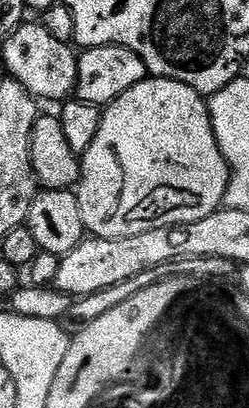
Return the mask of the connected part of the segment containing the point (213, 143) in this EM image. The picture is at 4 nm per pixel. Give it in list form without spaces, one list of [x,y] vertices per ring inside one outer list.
[[[147,76],[146,80],[136,83],[136,87],[128,87],[128,91],[124,91],[124,95],[120,95],[113,103],[105,106],[102,109],[102,122],[100,123],[100,131],[96,134],[96,140],[93,141],[92,147],[88,147],[86,153],[81,154],[80,160],[82,178],[78,180],[76,186],[80,215],[86,224],[87,234],[104,239],[124,239],[128,235],[140,235],[144,231],[152,231],[160,227],[196,223],[196,219],[204,219],[215,213],[217,209],[223,208],[226,189],[230,186],[230,167],[226,164],[226,157],[218,146],[207,98],[184,83],[176,83],[172,79],[164,79],[163,77]]]

